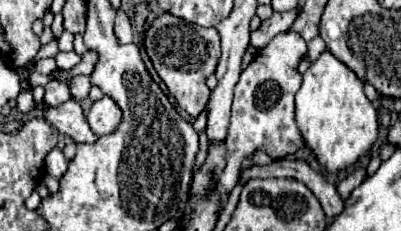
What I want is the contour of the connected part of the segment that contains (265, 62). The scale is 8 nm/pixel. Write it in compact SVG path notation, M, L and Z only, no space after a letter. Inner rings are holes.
M286 30L280 36L274 36L252 60L252 64L240 74L240 80L234 90L232 102L232 118L228 126L226 146L228 158L226 168L220 174L220 194L222 206L226 202L228 192L236 186L236 178L240 176L240 162L244 156L264 150L270 158L290 158L300 148L304 148L304 138L298 130L294 116L294 96L302 84L302 74L298 72L298 62L306 56L306 42L296 32Z

